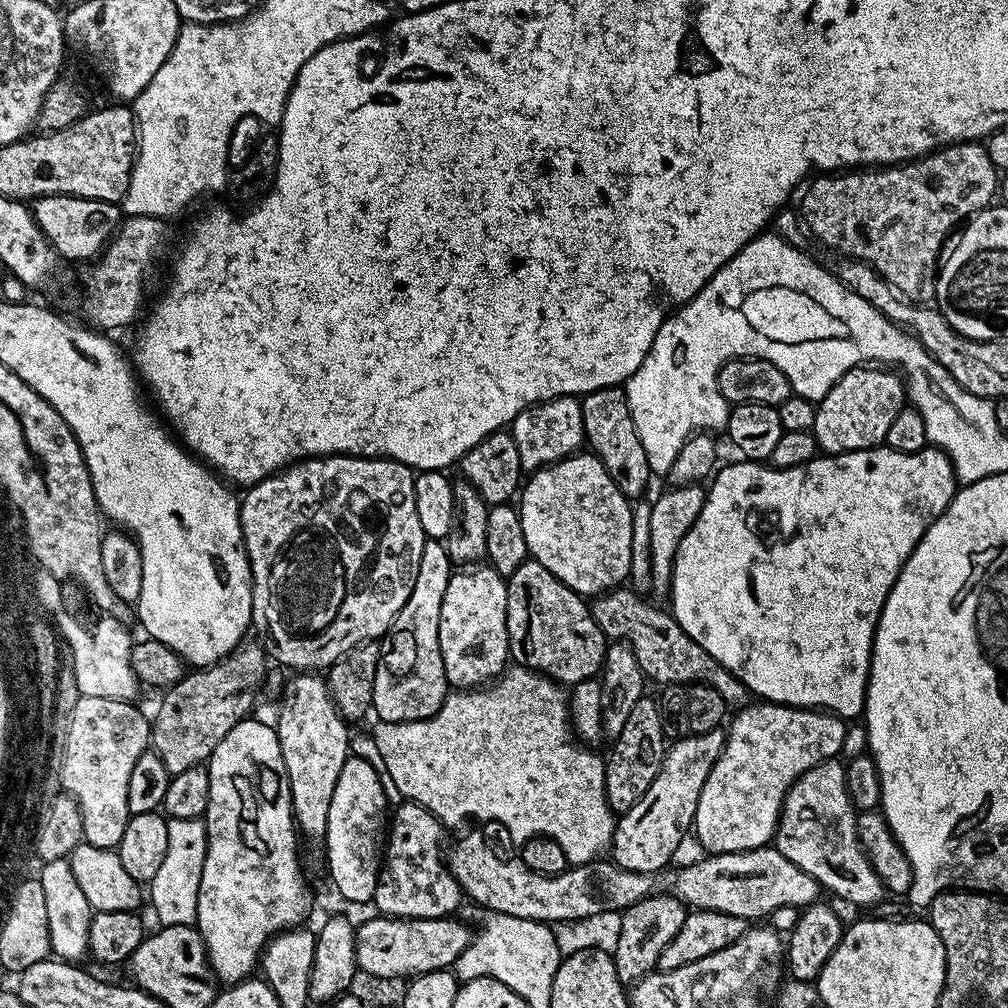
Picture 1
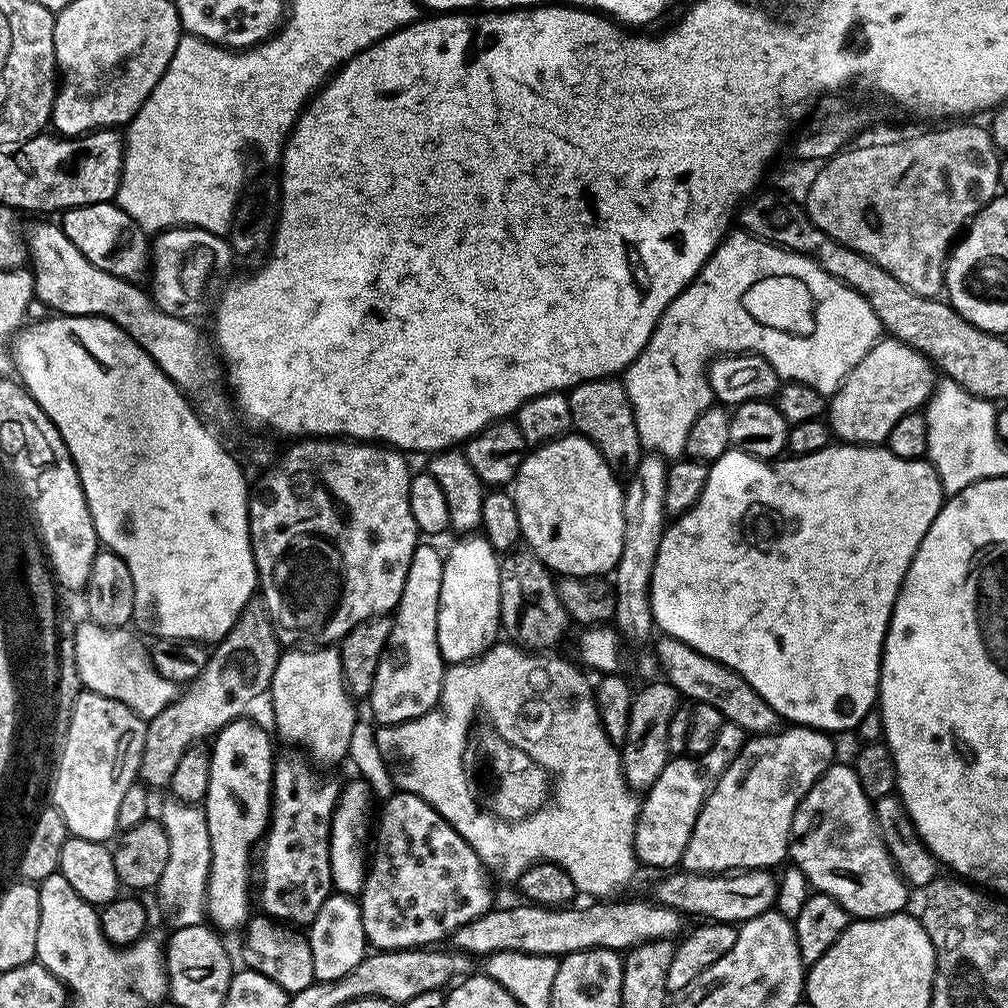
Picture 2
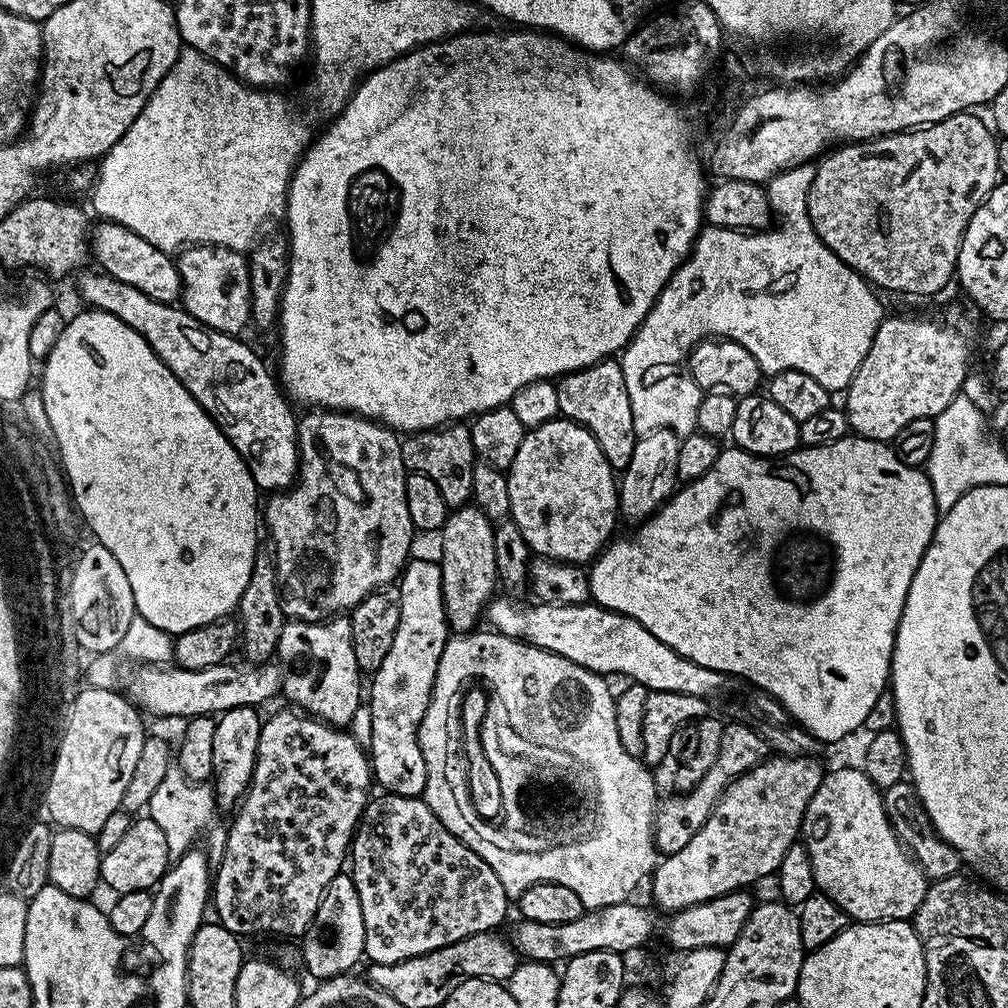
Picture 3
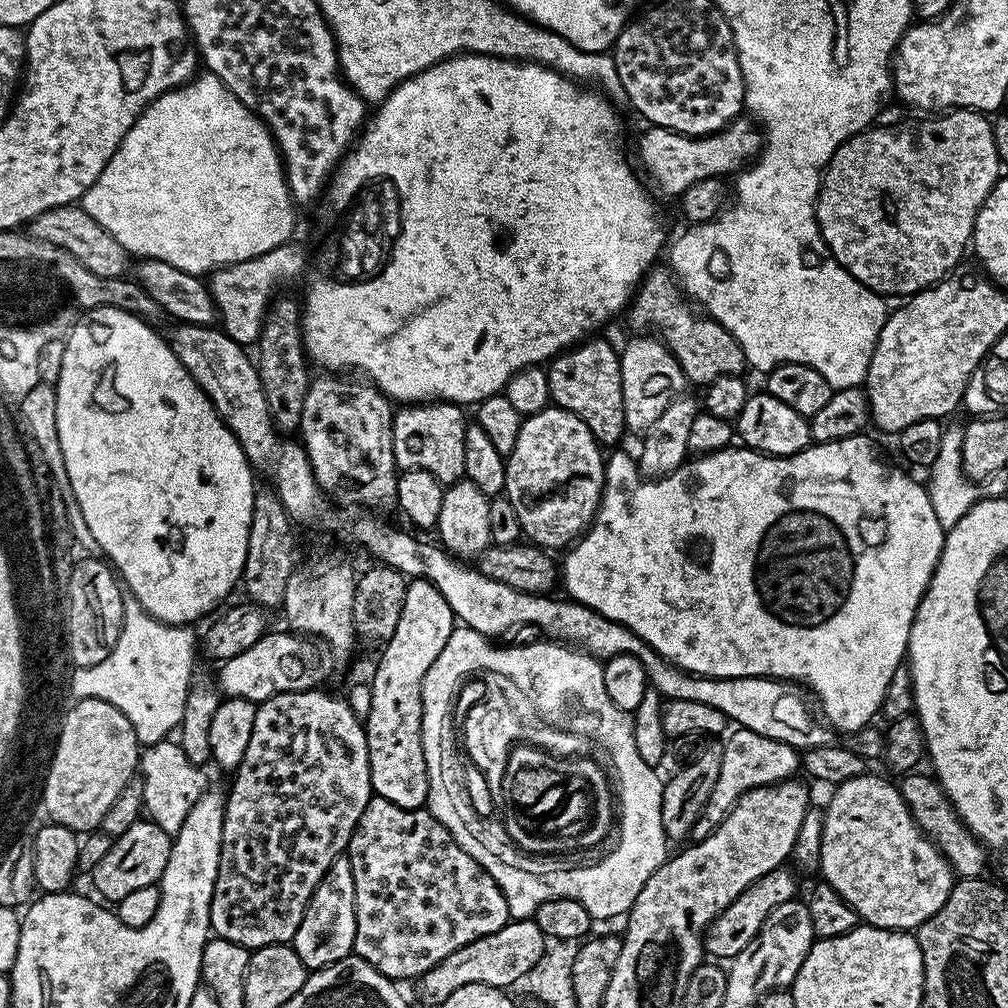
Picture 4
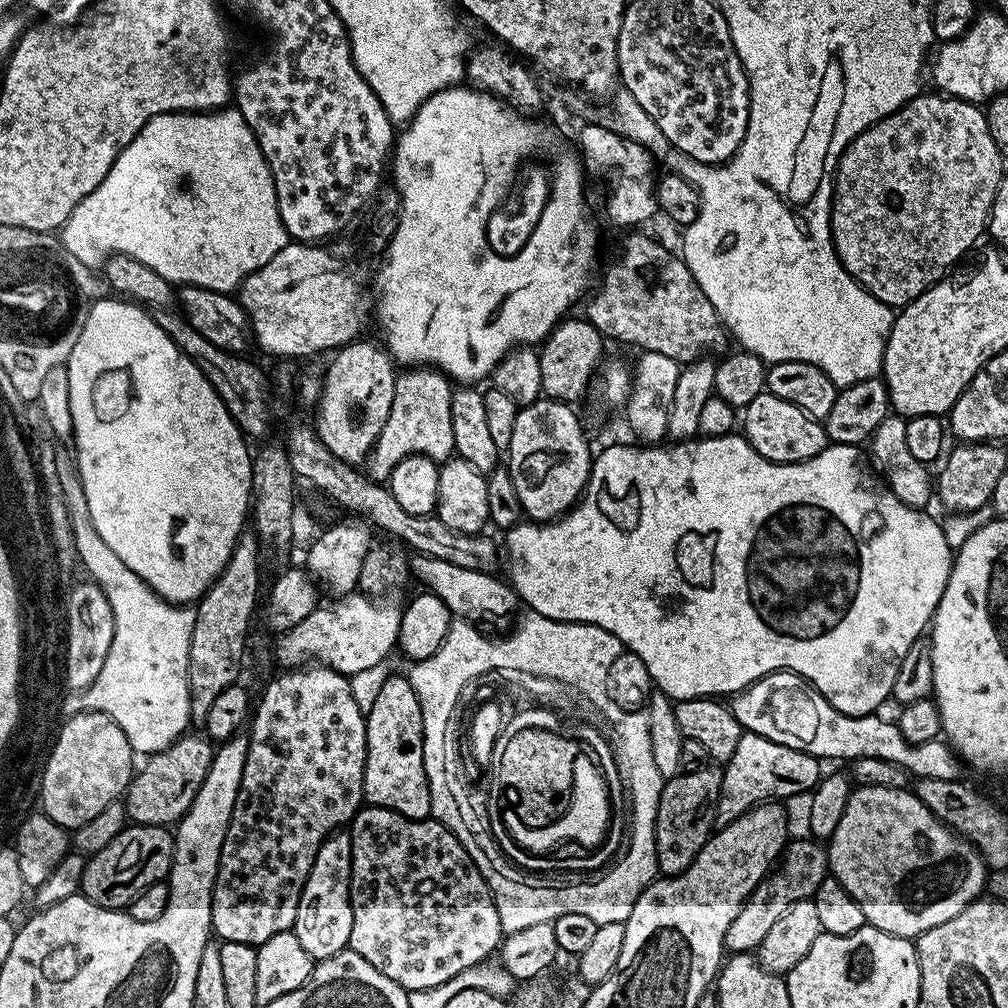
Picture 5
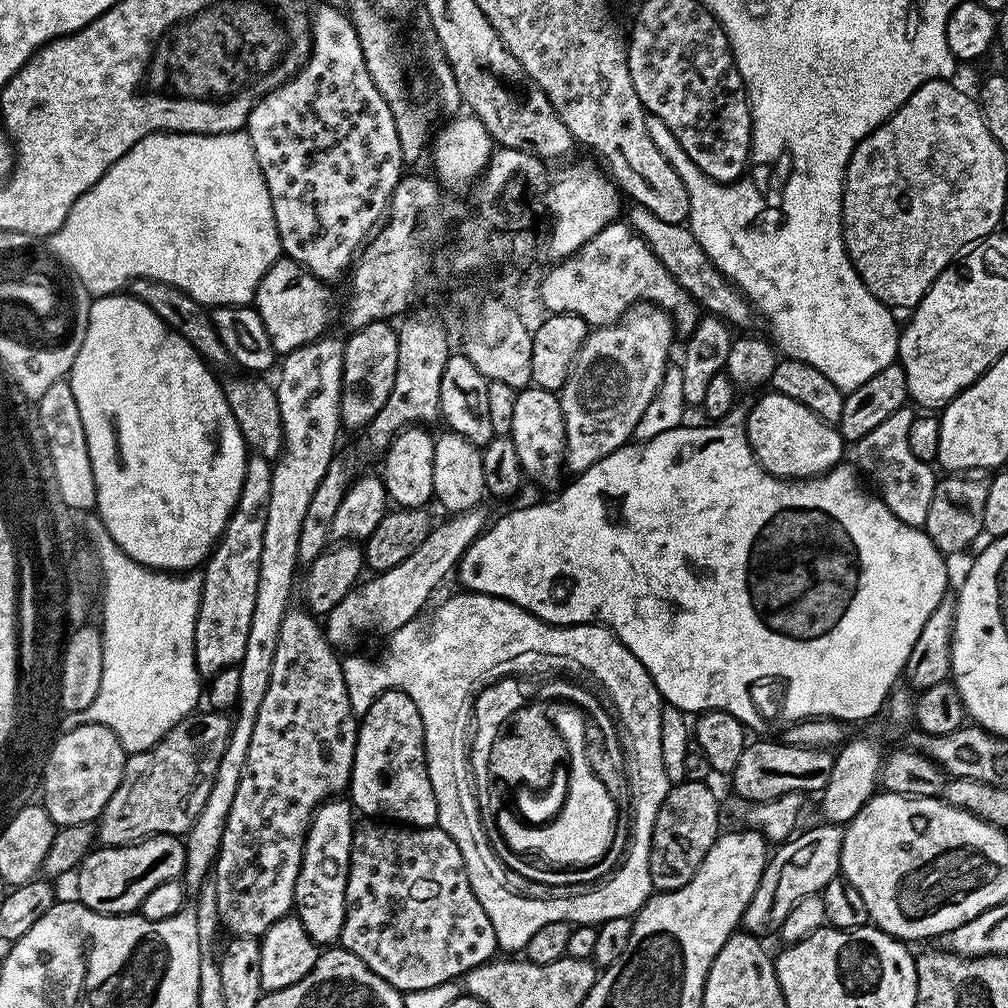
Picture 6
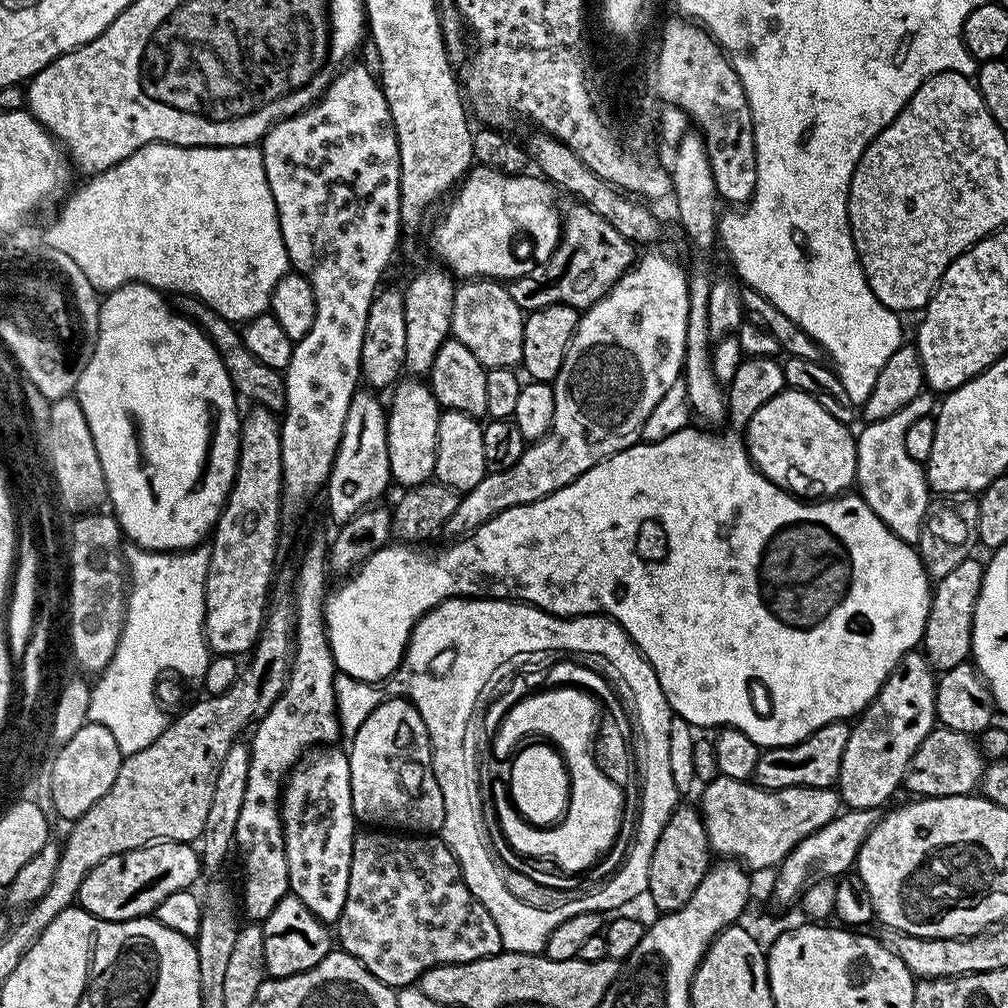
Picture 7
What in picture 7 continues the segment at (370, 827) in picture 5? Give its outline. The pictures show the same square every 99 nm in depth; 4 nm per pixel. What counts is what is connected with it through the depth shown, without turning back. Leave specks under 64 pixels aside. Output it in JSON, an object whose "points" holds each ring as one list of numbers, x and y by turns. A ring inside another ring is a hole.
{"points":[[392,830,357,831,352,843,352,861,350,862,350,882,346,894,346,906,342,906,342,914,334,925,334,932,338,937,339,947,343,951,349,952,367,972,374,974,374,978,378,978,393,990,415,985,421,974,431,968,437,968,440,964,465,964,466,962,474,962,478,958,490,958,502,951,504,947,502,938,498,934,498,926,494,926,494,918,486,910,486,906,482,906,480,899,474,894,470,894,470,890,462,878,460,864,454,858,452,851,444,845,443,839,432,834,397,834]]}

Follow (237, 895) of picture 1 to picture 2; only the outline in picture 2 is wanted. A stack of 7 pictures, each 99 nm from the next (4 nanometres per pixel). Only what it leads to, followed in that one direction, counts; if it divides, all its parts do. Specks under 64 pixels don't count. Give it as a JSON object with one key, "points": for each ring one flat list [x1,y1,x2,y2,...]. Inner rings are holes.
{"points":[[249,718,235,720,216,733,210,744,212,765,210,766,210,786,202,805,208,829,210,830,210,874,208,875,208,910,207,919,217,929,243,929,250,919,248,912,248,887,254,884,254,849,263,841,268,831,268,821,272,814,272,752,273,737,263,732]]}

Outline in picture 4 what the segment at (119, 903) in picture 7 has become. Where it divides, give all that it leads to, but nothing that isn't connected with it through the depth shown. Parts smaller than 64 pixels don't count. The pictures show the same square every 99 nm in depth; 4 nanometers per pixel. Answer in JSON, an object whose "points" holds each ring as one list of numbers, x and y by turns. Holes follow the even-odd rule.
{"points":[[137,820,134,826,130,826,130,830,113,839,110,854,106,854,106,858,102,858,102,862,98,862,98,866,90,874,93,886,105,896,105,901,115,902,126,898,126,894,133,890,142,890,142,886,157,883,168,865,172,841,173,837,168,836,166,830,162,830,151,820]]}

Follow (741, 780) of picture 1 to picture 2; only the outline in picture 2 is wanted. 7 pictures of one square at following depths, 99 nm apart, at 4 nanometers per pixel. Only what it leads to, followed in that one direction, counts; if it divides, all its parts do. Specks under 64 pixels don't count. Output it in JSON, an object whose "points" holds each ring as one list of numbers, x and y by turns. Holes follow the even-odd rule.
{"points":[[784,726,775,732,769,732,766,736,749,735,745,739,744,745,740,747,740,753,729,762,727,770,718,777,716,783,712,785,708,797,704,799,702,810,694,822,690,842,686,842,686,850,682,861,683,871,699,872,701,874,731,874,737,870,747,870,749,868,772,870,775,869,775,864,781,863,780,865,783,865,785,863,783,860,786,860,788,856,788,841,792,838,794,814,798,810,802,798,812,789,814,782,818,782,820,775,837,759,836,744,832,740,835,739,827,732,819,732,817,728,801,728,799,726]]}

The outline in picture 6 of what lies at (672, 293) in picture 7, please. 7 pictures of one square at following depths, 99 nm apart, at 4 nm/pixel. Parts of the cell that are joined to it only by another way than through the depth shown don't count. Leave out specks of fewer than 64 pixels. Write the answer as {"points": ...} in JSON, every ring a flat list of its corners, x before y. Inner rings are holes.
{"points":[[655,304,633,307,614,324,596,326,589,331,572,363,570,374,558,393,564,415,564,459,567,471,585,472,594,462,606,458,637,435,642,414,665,383,664,371,668,368,668,351,672,348,674,325,667,312],[477,506,465,512,449,515,447,519,445,524,437,523,433,527,426,542,422,542,422,546,418,546,418,550,414,550,410,558,398,562,398,566,390,570,373,575,373,580,365,579,357,583,352,592,346,594,346,598,342,598,338,606,334,606,334,610,326,617,326,635,332,645,350,643,363,628,368,632,390,634,421,615,420,611,423,610,424,603,431,598,432,591,451,572,453,575,460,557,484,531,490,515,488,516,484,506]]}

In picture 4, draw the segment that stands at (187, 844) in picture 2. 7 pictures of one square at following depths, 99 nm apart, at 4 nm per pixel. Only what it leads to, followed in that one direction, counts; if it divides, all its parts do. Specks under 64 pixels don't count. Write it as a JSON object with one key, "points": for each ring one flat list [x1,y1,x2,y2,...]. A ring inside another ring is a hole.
{"points":[[175,739,160,740,157,744,149,744,143,749,138,765,139,775,144,781,144,812,147,819,157,824,171,837,182,830,182,822,186,822,186,814,194,810,194,802,209,791,208,776,201,765,190,762,186,758,186,750]]}

